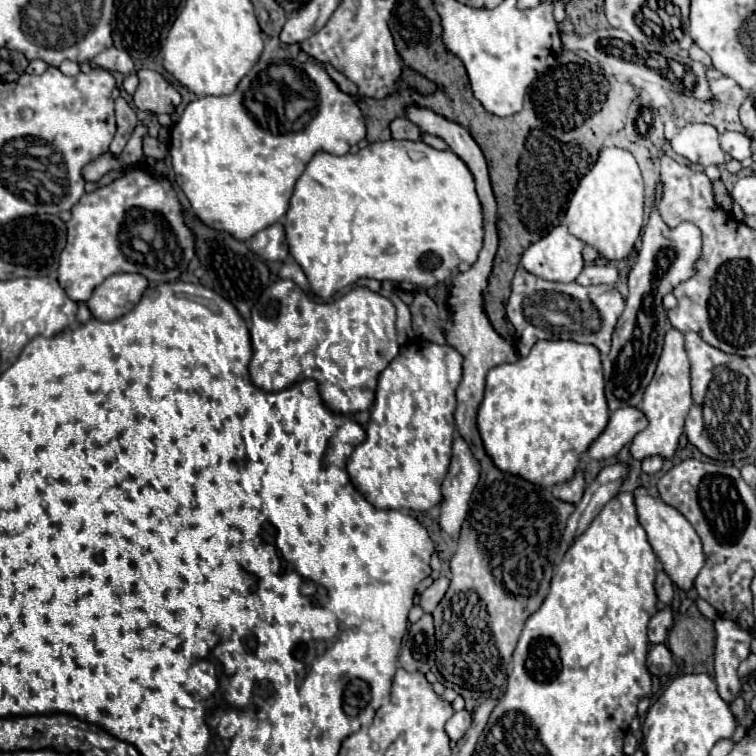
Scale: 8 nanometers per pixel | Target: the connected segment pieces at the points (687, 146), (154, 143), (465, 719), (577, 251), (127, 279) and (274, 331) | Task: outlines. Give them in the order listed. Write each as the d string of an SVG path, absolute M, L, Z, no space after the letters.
M689 123L681 127L673 137L671 147L675 153L703 167L725 163L725 153L719 145L719 133L709 123Z
M145 135L145 143L143 143L143 153L151 159L165 159L167 147L161 145L157 139L151 139L149 135Z
M463 709L463 711L457 711L457 713L447 721L447 725L445 725L447 737L449 737L451 741L461 739L461 735L465 735L465 731L469 729L469 719L471 719L471 715L469 715L465 709Z
M557 225L549 235L541 237L521 257L521 265L547 281L571 283L583 269L583 243L567 231L567 225Z
M117 273L105 279L87 301L91 315L99 321L113 321L125 315L137 305L143 291L147 289L147 279L133 273Z
M277 279L261 293L261 299L253 307L251 343L253 359L249 363L249 375L259 389L283 391L293 383L315 379L319 383L323 401L331 411L343 415L367 411L375 401L379 373L395 359L399 351L395 339L395 305L387 297L367 287L353 287L329 303L317 303L309 299L307 293L291 279Z

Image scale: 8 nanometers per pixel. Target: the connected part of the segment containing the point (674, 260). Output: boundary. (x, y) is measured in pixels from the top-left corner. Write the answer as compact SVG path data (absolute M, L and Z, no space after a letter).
M653 207L649 223L645 225L641 235L637 261L629 273L627 305L615 327L613 347L609 351L613 375L605 375L605 397L611 411L625 405L639 407L645 387L649 385L655 373L655 365L663 347L667 317L661 299L663 295L671 293L675 285L693 275L693 265L699 259L699 255L701 231L693 223L683 223L677 229L669 229L659 215L659 207Z

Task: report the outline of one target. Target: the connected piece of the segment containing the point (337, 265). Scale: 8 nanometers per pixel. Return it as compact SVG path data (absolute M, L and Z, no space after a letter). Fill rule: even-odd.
M389 139L371 143L343 157L317 151L297 179L285 215L285 233L289 253L305 271L313 293L323 297L323 301L329 301L363 277L391 281L401 291L417 291L447 281L451 275L467 271L477 261L483 243L483 207L469 167L465 167L453 151ZM429 253L439 257L439 263L431 271L423 267L423 257Z

